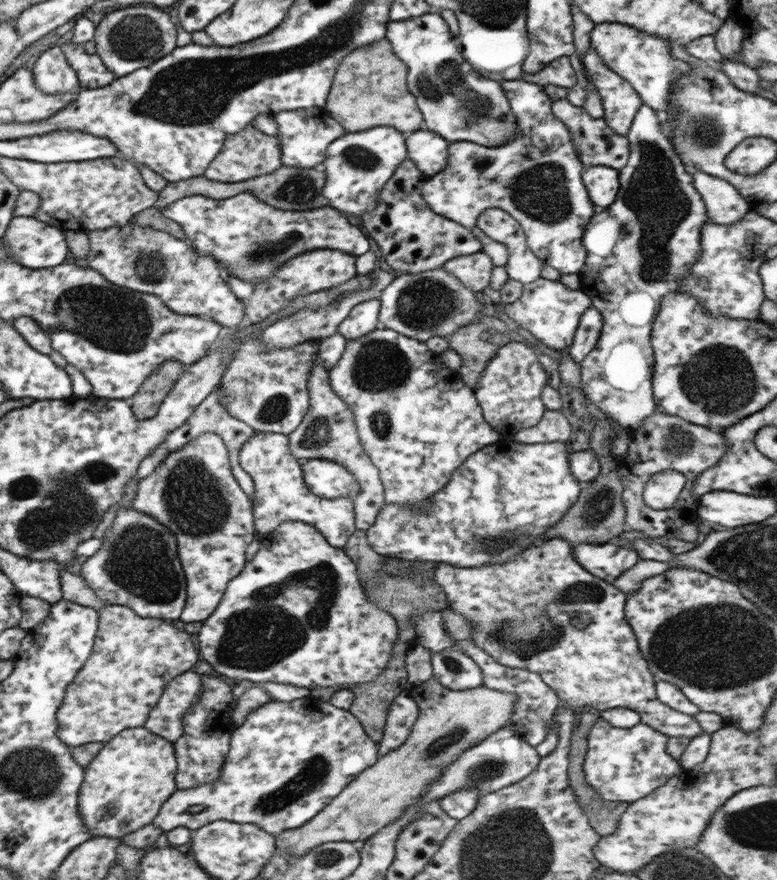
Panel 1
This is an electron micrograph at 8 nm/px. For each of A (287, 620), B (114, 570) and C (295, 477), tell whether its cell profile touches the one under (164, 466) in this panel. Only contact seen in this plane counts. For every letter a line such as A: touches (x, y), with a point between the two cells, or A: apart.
A: touches (223, 590)
B: touches (176, 552)
C: touches (252, 517)

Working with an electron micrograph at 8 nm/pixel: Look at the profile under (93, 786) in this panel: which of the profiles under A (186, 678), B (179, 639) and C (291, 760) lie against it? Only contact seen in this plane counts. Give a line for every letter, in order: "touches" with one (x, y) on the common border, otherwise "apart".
A: touches (156, 734)
B: touches (123, 730)
C: touches (162, 805)

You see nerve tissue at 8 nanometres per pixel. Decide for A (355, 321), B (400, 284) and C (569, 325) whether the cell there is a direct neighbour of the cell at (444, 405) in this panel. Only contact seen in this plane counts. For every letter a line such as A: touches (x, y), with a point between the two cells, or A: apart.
A: touches (363, 334)
B: touches (401, 333)
C: apart

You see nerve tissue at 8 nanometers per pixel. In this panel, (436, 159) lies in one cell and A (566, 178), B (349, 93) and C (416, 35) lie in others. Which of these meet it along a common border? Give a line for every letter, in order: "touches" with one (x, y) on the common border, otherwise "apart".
A: touches (445, 162)
B: touches (414, 130)
C: touches (436, 133)

